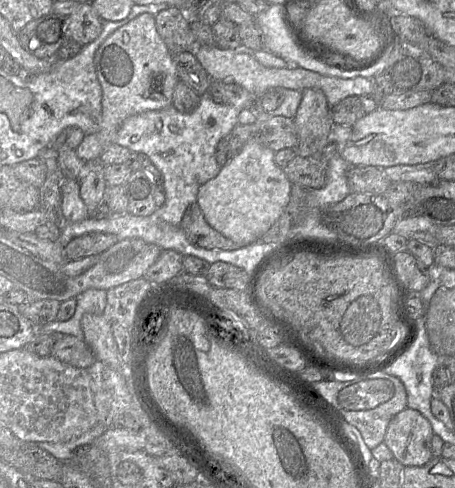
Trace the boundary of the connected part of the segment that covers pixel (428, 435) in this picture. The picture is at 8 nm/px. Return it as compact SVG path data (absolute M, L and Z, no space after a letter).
M406 407L390 420L383 442L404 467L424 466L433 458L430 449L433 435L430 422L419 411Z

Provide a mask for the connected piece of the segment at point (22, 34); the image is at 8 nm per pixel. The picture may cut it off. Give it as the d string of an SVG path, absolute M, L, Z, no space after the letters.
M49 13L27 23L16 33L21 47L40 59L55 59L60 46L69 40L68 16Z

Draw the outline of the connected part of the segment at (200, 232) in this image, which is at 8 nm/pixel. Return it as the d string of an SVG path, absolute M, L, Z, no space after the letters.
M197 201L187 207L179 226L189 242L195 246L219 250L241 248L240 244L225 237L207 223Z

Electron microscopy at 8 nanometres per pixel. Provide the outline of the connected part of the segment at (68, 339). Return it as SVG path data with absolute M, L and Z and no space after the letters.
M72 335L61 336L55 342L50 355L61 362L83 369L90 367L96 360L85 340Z

